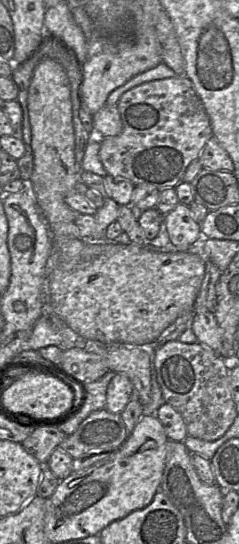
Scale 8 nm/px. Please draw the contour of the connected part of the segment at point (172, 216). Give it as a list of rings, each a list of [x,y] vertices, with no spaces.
[[[182,203],[164,216],[170,242],[175,246],[194,247],[202,240],[201,223],[198,223],[189,206]]]

